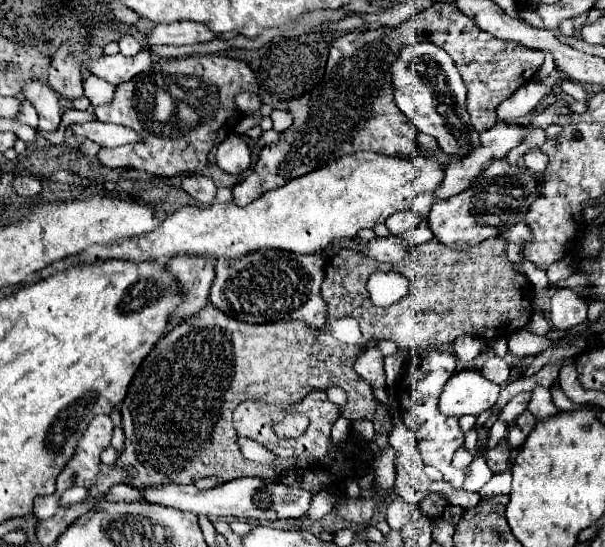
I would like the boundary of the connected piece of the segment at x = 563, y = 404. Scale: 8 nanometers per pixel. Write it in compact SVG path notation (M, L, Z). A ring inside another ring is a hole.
M556 382L552 388L551 394L553 403L562 411L573 411L581 408L581 404L573 403L560 389L559 384Z

